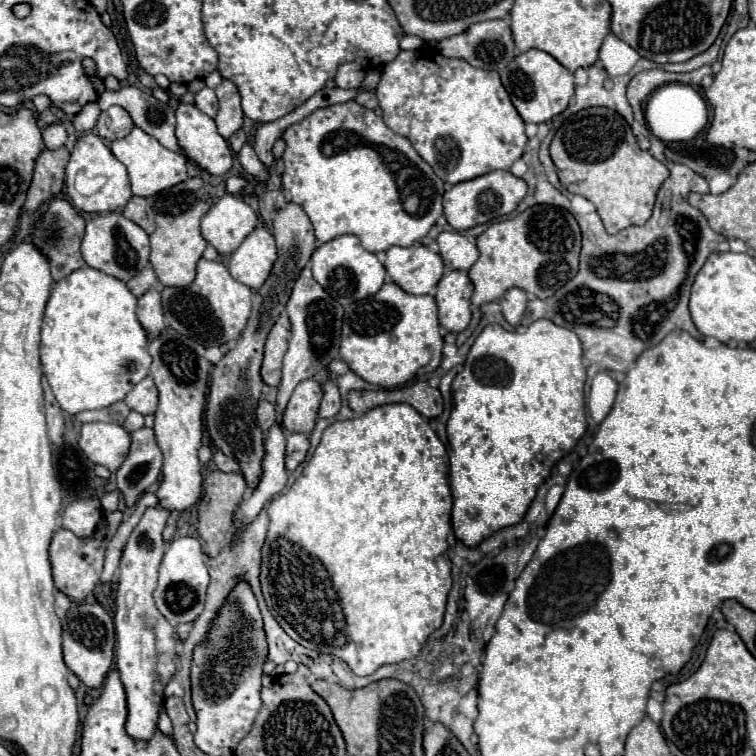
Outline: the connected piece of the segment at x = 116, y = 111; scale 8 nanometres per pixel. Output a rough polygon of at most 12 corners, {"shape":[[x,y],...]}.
{"shape":[[120,106],[100,112],[98,136],[114,142],[134,128]]}

